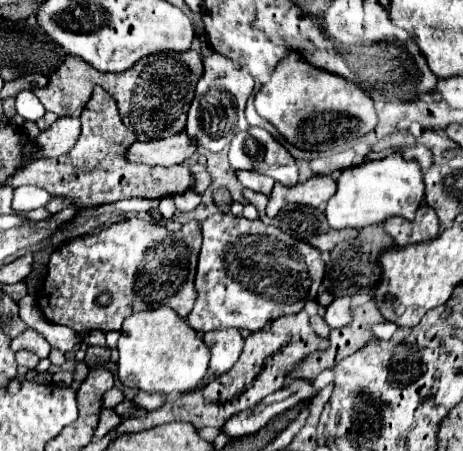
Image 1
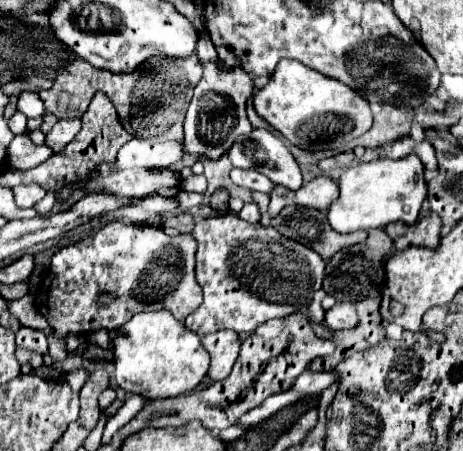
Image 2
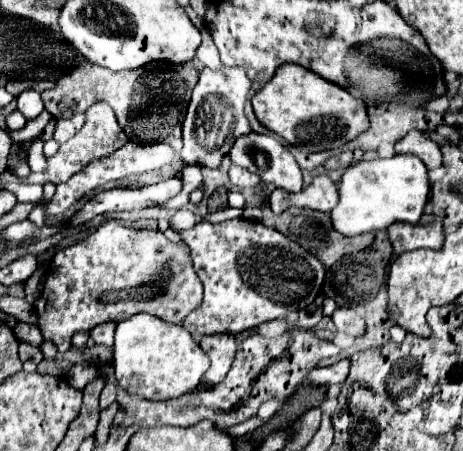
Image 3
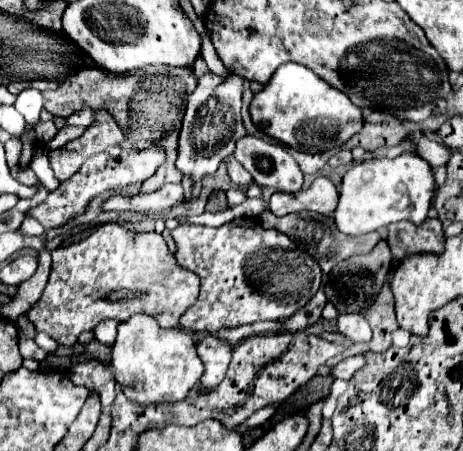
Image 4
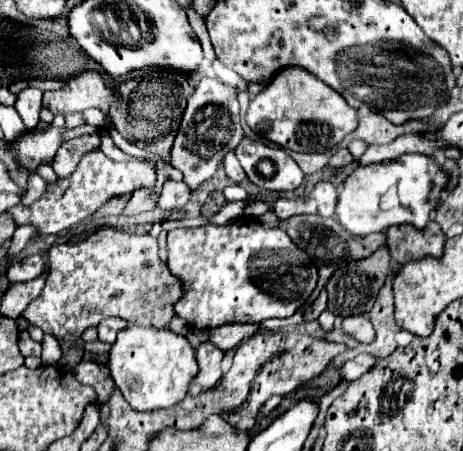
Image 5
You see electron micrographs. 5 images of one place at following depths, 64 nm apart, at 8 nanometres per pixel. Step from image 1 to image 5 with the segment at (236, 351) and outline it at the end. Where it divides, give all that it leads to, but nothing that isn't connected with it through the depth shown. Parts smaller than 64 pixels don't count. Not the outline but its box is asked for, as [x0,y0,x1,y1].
[194,340,224,390]

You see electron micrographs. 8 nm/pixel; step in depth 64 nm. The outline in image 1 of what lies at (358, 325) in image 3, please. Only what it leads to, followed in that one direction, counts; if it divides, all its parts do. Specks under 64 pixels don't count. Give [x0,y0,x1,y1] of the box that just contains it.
[324,298,352,328]

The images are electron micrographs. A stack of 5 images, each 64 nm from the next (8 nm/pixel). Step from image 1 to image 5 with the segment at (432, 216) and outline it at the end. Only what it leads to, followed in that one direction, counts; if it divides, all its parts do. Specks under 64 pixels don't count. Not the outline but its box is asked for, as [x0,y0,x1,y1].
[386,222,446,264]

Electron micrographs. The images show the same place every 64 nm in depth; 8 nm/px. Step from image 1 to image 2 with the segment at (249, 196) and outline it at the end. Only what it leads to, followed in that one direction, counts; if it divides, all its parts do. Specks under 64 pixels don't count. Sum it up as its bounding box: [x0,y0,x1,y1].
[252,192,366,258]

